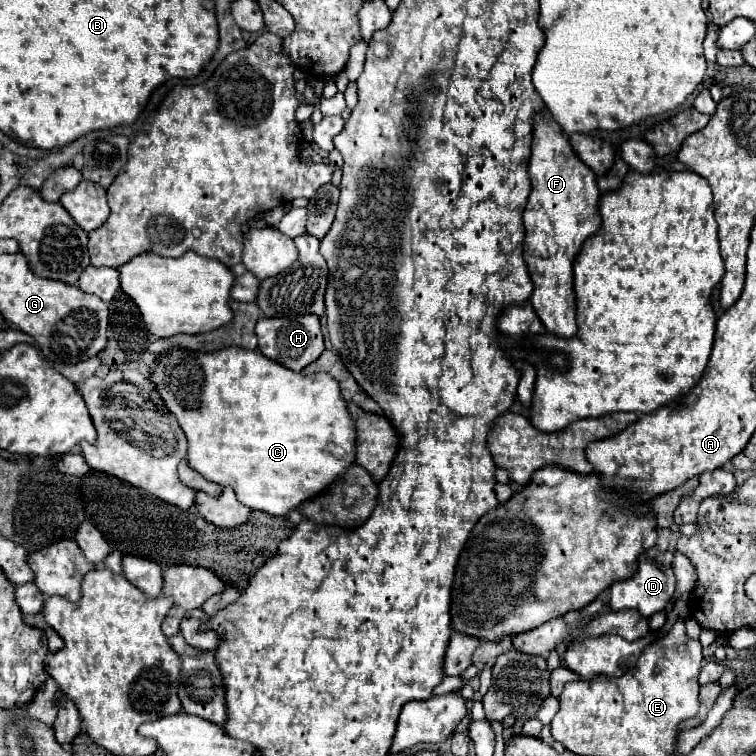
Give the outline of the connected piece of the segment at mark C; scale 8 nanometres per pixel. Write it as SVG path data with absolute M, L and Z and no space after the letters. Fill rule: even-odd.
M178 346L174 350L166 350L166 354L160 356L152 364L150 380L154 382L160 398L166 402L166 408L176 416L180 428L184 430L184 434L188 438L188 456L186 456L186 460L192 466L192 470L202 474L206 480L212 480L212 482L222 484L222 486L232 486L238 500L242 504L254 508L254 510L262 510L262 512L268 512L272 516L288 514L288 510L298 506L302 500L308 500L308 498L320 494L322 490L326 490L326 486L330 486L332 480L336 476L340 476L354 462L354 444L356 444L354 422L350 420L350 414L346 410L346 402L340 396L338 382L334 378L330 378L330 374L326 374L326 372L304 376L300 372L292 372L286 366L266 358L258 350L250 352L250 350L242 350L240 346L230 346L226 350L216 350L216 352L192 352L192 350L186 350L186 348Z

